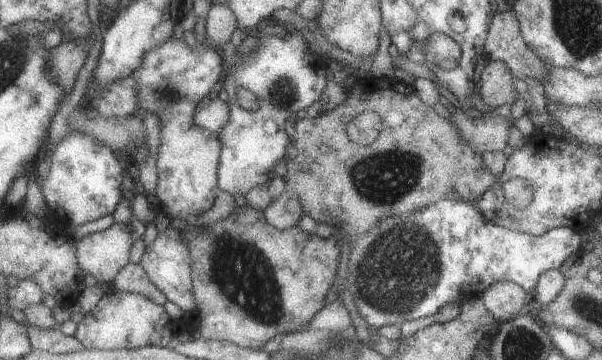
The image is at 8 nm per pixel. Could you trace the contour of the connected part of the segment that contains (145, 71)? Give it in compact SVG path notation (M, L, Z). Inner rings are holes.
M173 36L165 44L156 46L144 58L142 67L139 67L134 76L137 77L140 91L139 98L145 113L159 113L165 121L162 130L162 145L158 160L159 182L157 197L163 206L167 207L168 219L179 219L178 215L204 215L216 205L216 197L220 193L219 169L221 166L221 153L223 150L221 135L201 129L194 123L194 113L198 103L204 97L213 97L226 75L226 65L220 53L216 53L216 46L209 40L188 49L188 45Z

